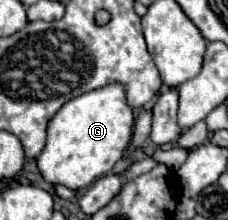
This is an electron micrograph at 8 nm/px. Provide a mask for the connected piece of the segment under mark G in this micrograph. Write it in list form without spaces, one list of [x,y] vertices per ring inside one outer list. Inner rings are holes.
[[[109,84],[85,92],[63,104],[51,118],[47,128],[47,144],[37,158],[37,168],[51,184],[63,184],[71,190],[87,188],[99,176],[113,170],[131,140],[133,126],[135,114],[125,100],[125,88],[121,88],[121,84]]]

